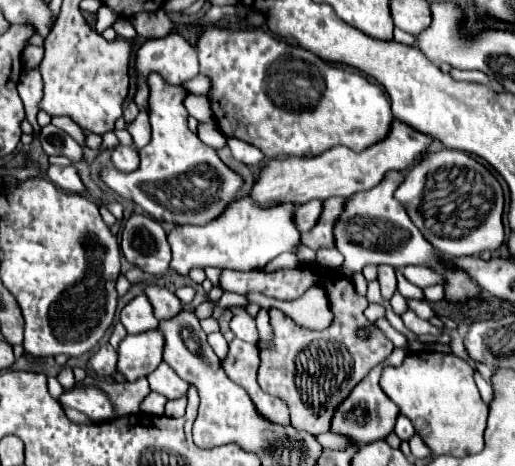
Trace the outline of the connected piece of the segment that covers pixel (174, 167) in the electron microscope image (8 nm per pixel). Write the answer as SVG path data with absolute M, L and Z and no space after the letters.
M149 73L149 121L151 140L138 153L140 165L133 173L121 173L117 169L103 169L103 183L143 207L157 221L175 225L205 225L217 215L223 215L225 207L233 203L243 187L243 177L231 171L215 153L199 141L199 137L187 127L187 111L183 99L187 91L177 85L167 85L161 75Z

